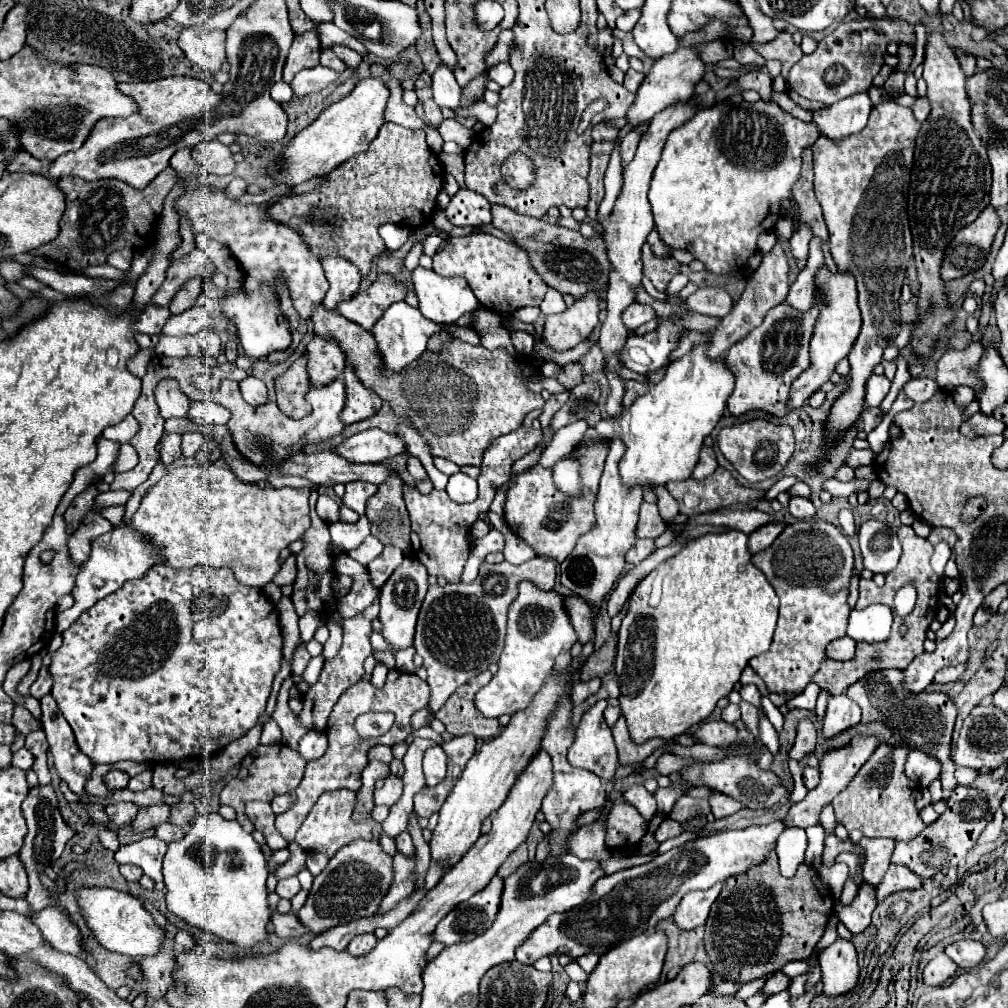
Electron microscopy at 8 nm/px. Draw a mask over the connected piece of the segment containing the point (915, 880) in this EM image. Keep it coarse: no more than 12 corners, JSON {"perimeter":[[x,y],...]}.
{"perimeter":[[892,864],[876,898],[918,890],[922,880],[906,866]]}

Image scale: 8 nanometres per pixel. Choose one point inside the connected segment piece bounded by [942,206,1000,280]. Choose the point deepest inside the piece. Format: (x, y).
(967, 253)

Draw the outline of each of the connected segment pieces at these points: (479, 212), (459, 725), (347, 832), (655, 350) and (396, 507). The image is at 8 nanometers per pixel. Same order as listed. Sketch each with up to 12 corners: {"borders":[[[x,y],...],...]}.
{"borders":[[[460,188],[442,212],[454,226],[492,222],[490,202]],[[484,672],[460,686],[436,712],[452,736],[490,740],[498,720],[474,706],[476,692],[492,680]],[[324,792],[296,834],[332,858],[358,838],[380,842],[372,818],[354,822],[356,792]],[[674,320],[630,334],[620,360],[638,374],[660,370],[676,348]],[[396,476],[368,500],[370,532],[410,550],[410,516]]]}

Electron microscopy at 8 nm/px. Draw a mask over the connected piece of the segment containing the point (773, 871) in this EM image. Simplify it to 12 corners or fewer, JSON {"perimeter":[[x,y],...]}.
{"perimeter":[[776,852],[724,882],[704,924],[746,984],[810,958],[832,916],[814,868]]}

